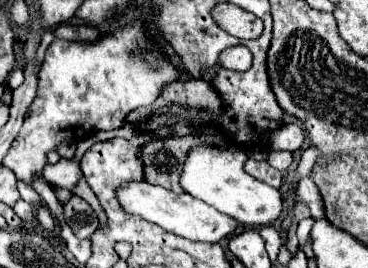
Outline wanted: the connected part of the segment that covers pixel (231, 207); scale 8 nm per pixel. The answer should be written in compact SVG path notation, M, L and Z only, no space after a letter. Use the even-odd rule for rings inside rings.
M214 145L194 147L188 153L184 171L182 171L182 187L186 193L206 201L208 205L216 207L218 211L234 217L242 225L248 227L266 227L272 225L282 213L282 195L278 189L254 179L252 175L244 173L242 165L246 161L246 151L240 147L228 147L226 151L218 151Z

